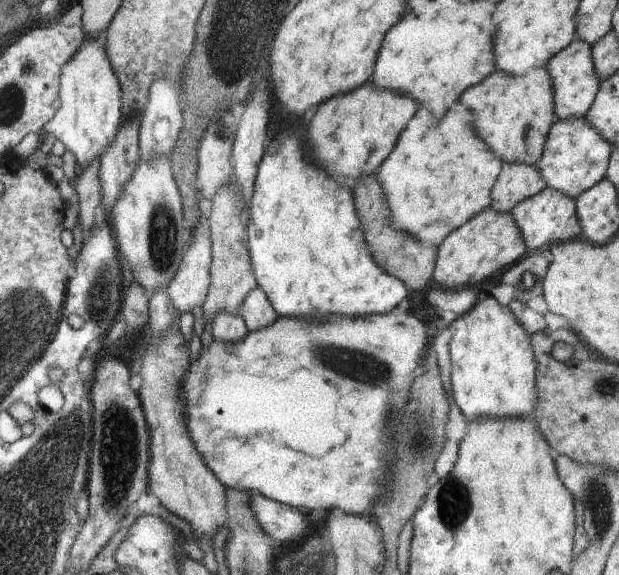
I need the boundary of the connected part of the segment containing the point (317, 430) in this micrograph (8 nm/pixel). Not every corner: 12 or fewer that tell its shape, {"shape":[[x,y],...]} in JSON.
{"shape":[[411,314],[278,317],[183,376],[223,487],[371,514]]}

